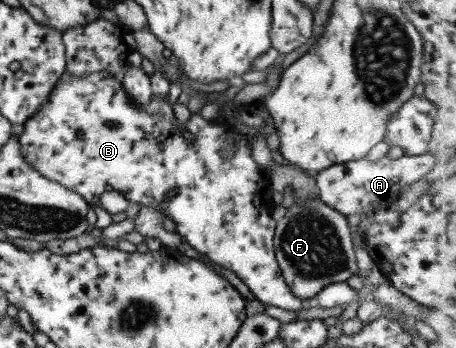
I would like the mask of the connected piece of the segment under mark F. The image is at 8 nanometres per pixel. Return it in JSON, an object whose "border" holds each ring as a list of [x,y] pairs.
{"border":[[[319,198],[300,200],[286,208],[284,216],[275,223],[272,243],[283,280],[294,296],[300,299],[311,298],[325,285],[345,282],[350,275],[359,271],[354,258],[349,227],[345,215],[328,207]]]}

